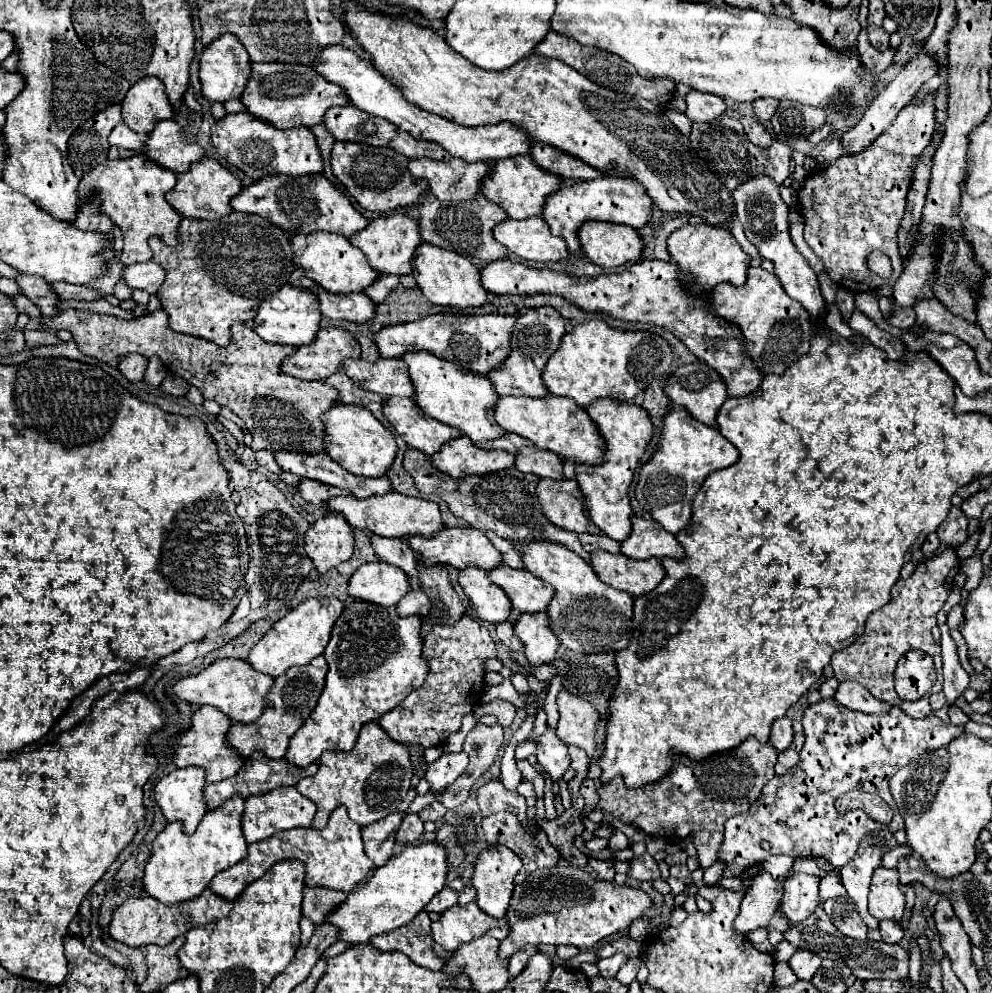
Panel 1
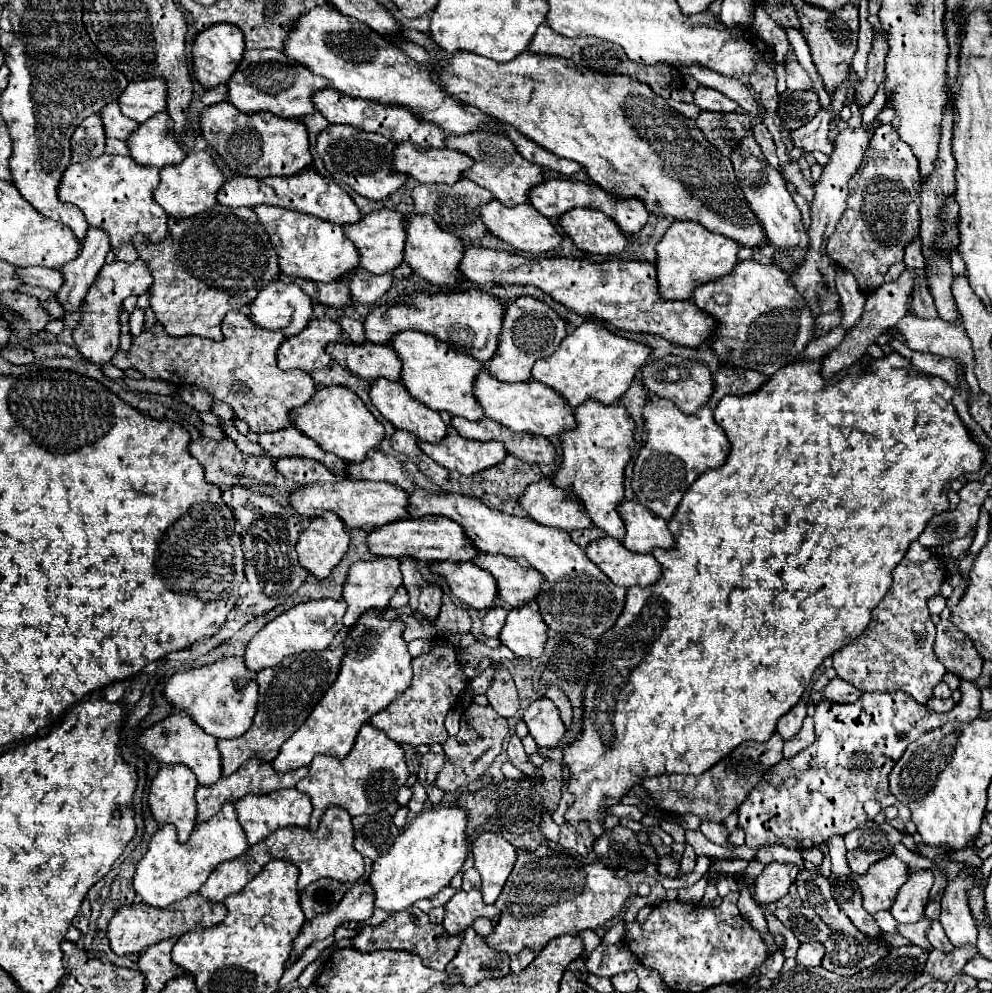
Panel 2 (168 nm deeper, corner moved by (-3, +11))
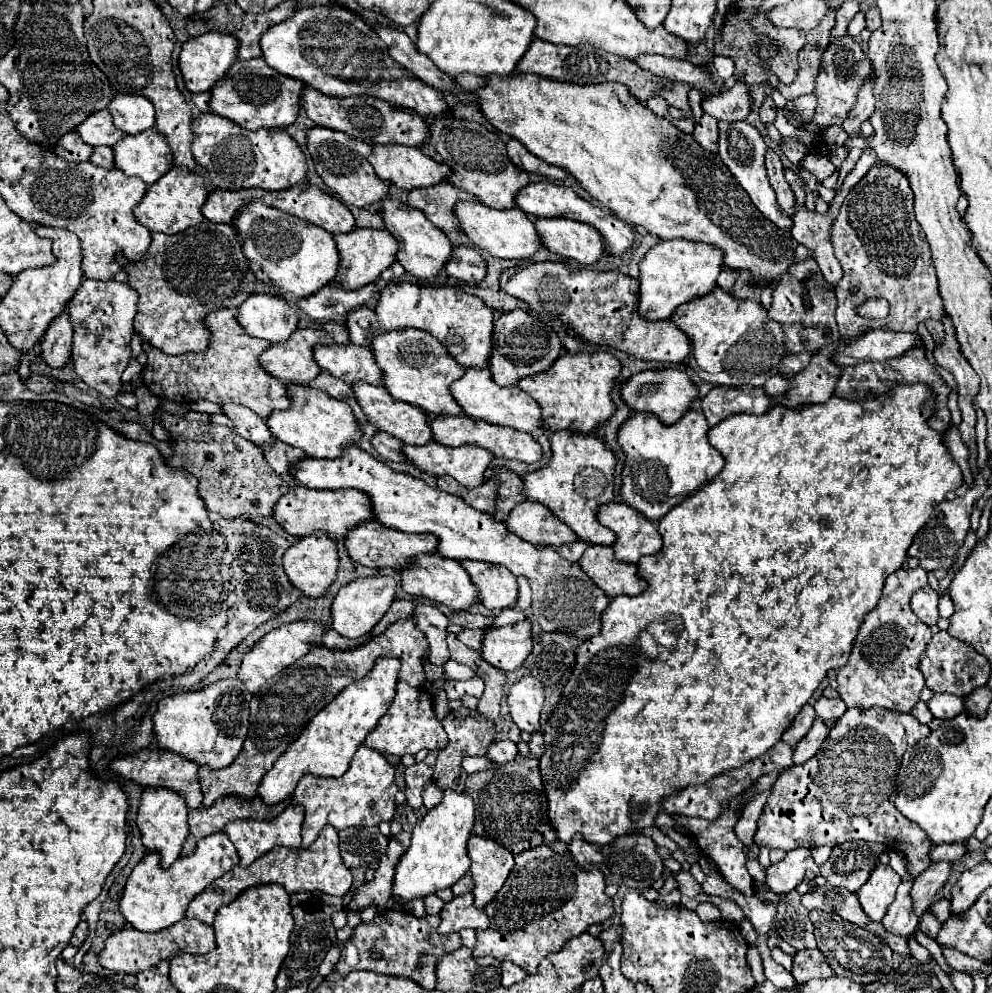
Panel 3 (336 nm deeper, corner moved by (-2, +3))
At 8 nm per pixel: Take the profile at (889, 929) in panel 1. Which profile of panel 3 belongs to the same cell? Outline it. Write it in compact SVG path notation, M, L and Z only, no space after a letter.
M940 861L940 863L932 863L926 871L922 871L914 879L910 897L912 897L912 909L916 917L922 917L930 909L936 891L946 883L948 875L950 875L950 863Z

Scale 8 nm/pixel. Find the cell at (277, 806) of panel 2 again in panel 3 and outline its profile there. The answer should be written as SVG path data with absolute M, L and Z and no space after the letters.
M288 805L278 817L274 819L266 819L266 821L260 821L260 819L250 819L250 821L240 821L240 819L234 819L230 821L224 831L226 835L230 837L230 841L234 843L234 847L238 849L238 855L240 855L240 865L242 867L248 867L254 859L258 859L260 855L268 853L270 847L276 847L276 845L284 845L284 847L298 847L302 843L302 821L304 821L304 809L302 805Z

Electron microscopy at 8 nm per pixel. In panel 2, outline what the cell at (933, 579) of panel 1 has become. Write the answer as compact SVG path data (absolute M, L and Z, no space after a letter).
M935 557L925 563L903 559L893 569L893 585L875 607L867 631L833 655L837 675L853 687L859 687L861 693L905 691L917 703L933 697L933 687L945 675L945 667L933 655L935 625L929 617L927 601L933 593L939 593L945 573L943 561Z

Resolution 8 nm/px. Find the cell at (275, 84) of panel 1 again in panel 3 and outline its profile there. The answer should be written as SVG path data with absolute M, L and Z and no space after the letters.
M262 57L250 59L250 61L238 59L228 69L226 77L218 81L218 85L214 85L214 89L210 91L212 95L210 109L250 131L256 131L262 127L264 129L272 129L272 127L284 129L292 125L300 113L300 95L304 87L306 85L300 79L292 79L288 75L278 73Z

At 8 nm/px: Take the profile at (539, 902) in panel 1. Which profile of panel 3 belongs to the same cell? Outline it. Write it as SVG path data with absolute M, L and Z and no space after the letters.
M550 847L528 849L516 855L516 865L498 891L498 897L486 905L490 927L476 933L476 957L496 957L512 961L526 973L534 973L544 957L560 951L560 947L584 933L590 925L604 923L614 915L614 901L604 893L606 881L600 869L580 871L566 865L566 855Z

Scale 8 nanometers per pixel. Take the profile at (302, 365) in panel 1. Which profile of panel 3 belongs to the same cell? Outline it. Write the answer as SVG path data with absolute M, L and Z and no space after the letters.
M296 329L284 343L274 343L260 355L264 369L284 383L306 385L320 375L320 367L314 361L314 345L334 343L330 333L322 329Z

